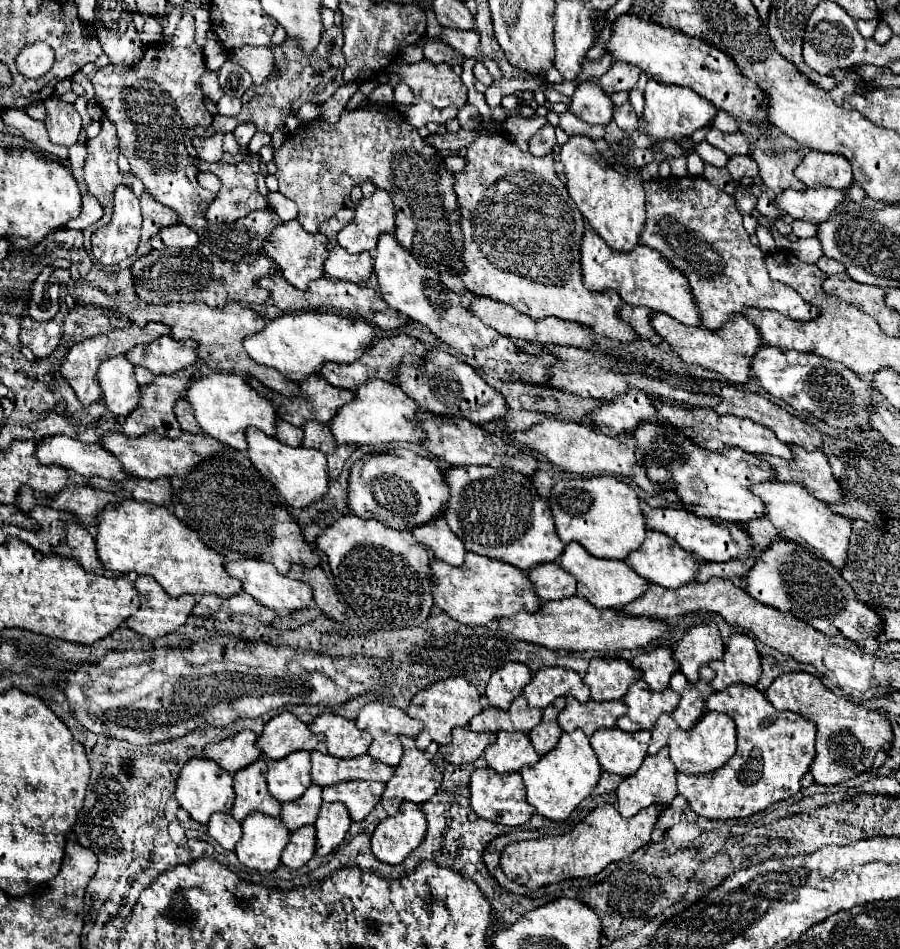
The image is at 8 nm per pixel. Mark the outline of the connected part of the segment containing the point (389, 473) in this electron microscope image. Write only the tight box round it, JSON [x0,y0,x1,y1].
[349,449,449,529]

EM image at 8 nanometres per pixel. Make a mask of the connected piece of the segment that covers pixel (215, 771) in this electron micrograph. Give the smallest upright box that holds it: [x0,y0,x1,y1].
[175,759,235,823]

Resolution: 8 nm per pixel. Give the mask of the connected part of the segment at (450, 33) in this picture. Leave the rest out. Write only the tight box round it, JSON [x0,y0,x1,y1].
[441,29,481,57]

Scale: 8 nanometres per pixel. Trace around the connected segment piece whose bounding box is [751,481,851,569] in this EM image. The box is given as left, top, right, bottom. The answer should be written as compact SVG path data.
M769 481L757 483L751 491L765 503L767 515L781 537L797 541L799 545L811 549L817 557L827 559L835 567L843 567L847 561L847 543L851 535L851 521L833 513L827 503L813 499L805 487L797 483L783 483L783 481Z

